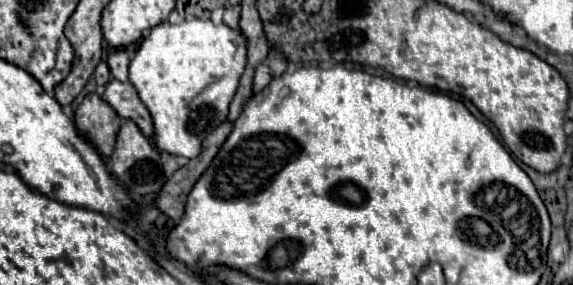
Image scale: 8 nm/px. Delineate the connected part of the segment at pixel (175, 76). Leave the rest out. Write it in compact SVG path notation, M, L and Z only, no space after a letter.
M185 20L181 24L163 22L155 26L145 38L131 60L129 82L137 88L139 98L149 108L155 124L155 142L161 150L173 156L195 158L201 152L201 142L227 120L229 104L239 88L241 74L247 66L247 38L241 30L233 30L227 24L215 26L211 20Z

